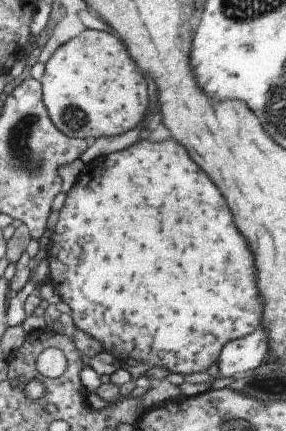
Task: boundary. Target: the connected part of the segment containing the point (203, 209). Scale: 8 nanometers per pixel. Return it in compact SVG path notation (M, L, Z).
M142 140L130 150L115 151L96 159L80 174L66 195L58 222L50 238L50 246L46 250L46 259L51 270L49 282L54 285L60 300L71 308L70 314L78 329L99 341L103 347L102 350L110 353L116 360L133 358L148 366L162 366L168 370L171 378L178 380L193 372L206 371L208 366L217 360L221 348L227 342L242 338L259 326L262 302L254 288L252 256L244 248L246 248L246 242L234 228L222 196L218 194L214 184L206 178L206 174L188 158L184 148L176 142Z

